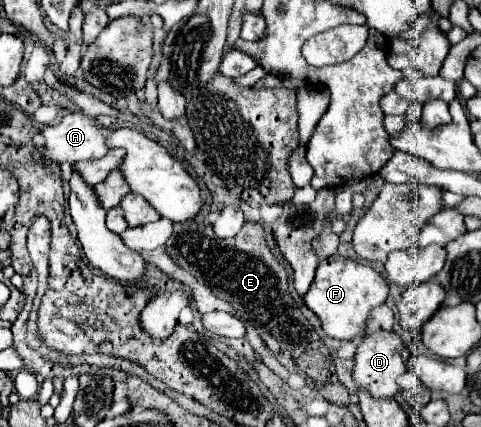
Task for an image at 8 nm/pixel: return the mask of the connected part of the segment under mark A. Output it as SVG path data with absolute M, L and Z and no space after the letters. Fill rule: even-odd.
M68 113L62 117L62 121L58 125L48 125L42 129L42 135L46 137L46 147L44 151L34 151L34 159L40 161L52 161L52 163L78 163L80 159L98 159L98 157L104 157L110 149L106 145L106 137L108 137L108 131L90 115L86 113Z

